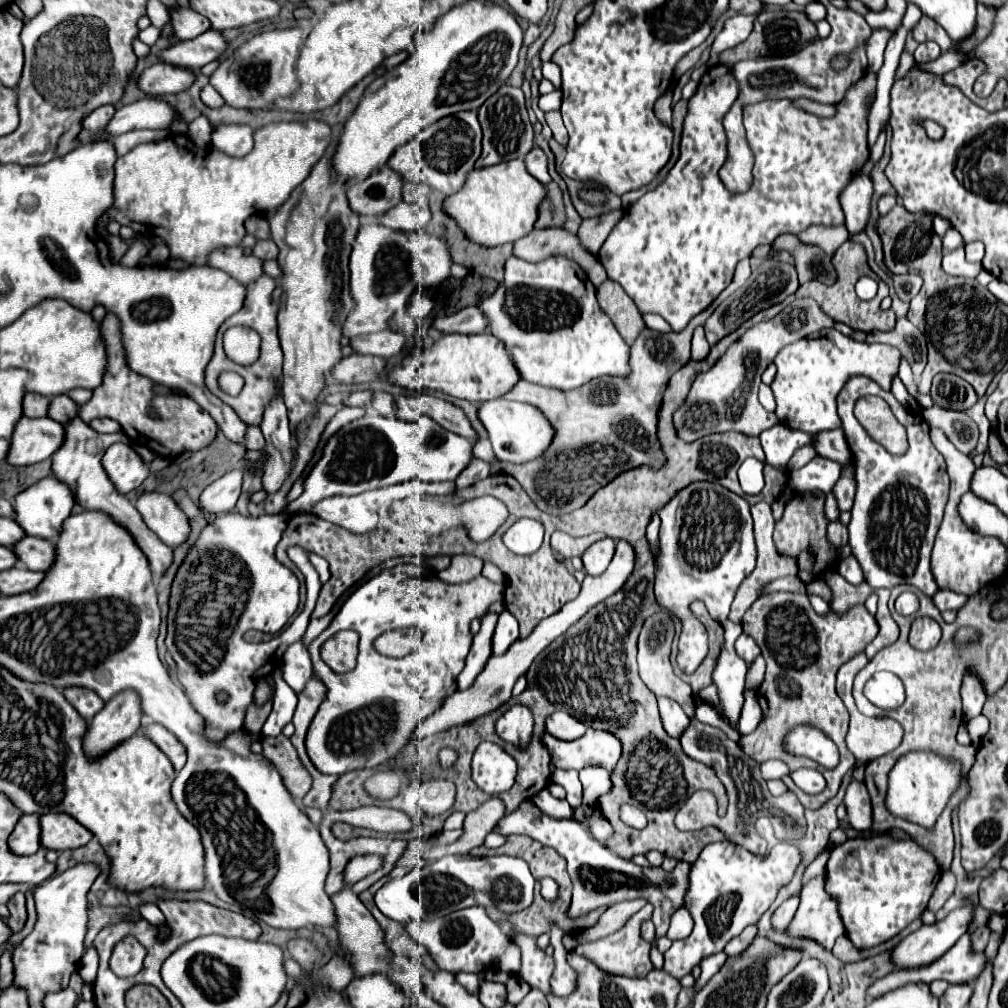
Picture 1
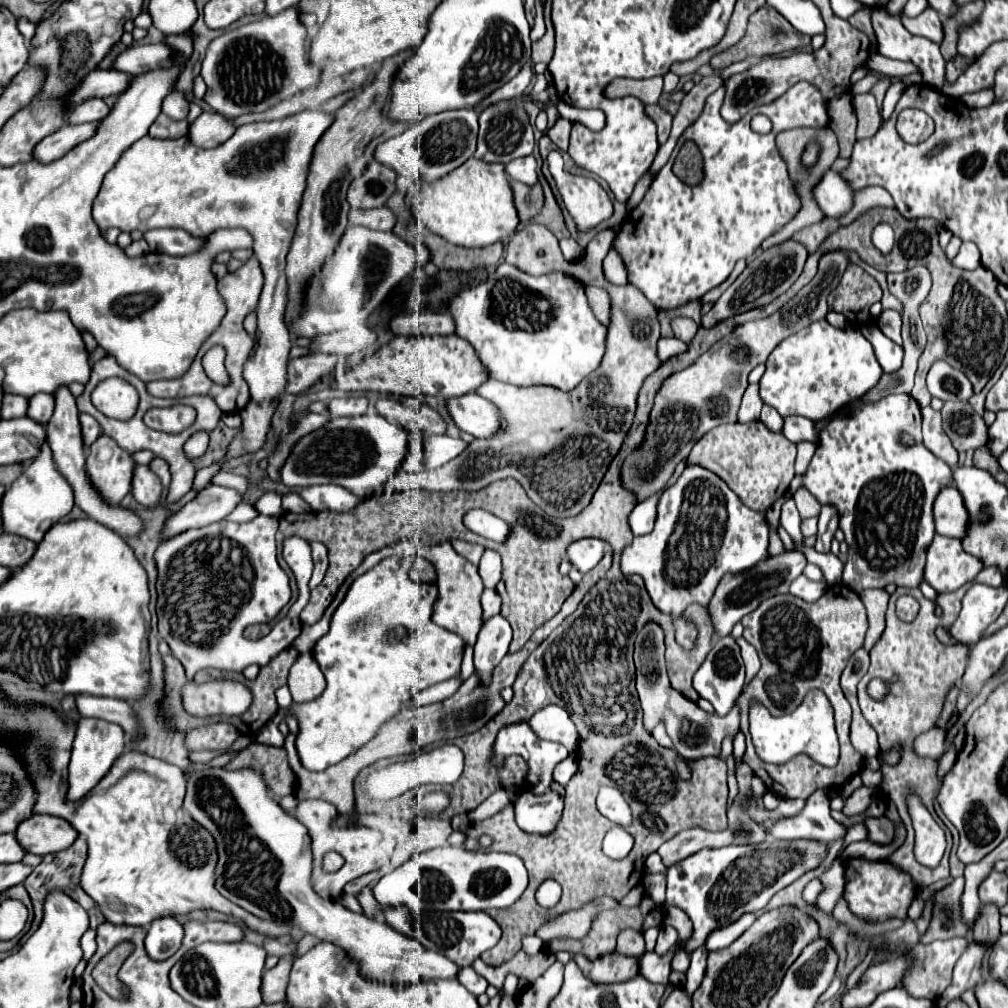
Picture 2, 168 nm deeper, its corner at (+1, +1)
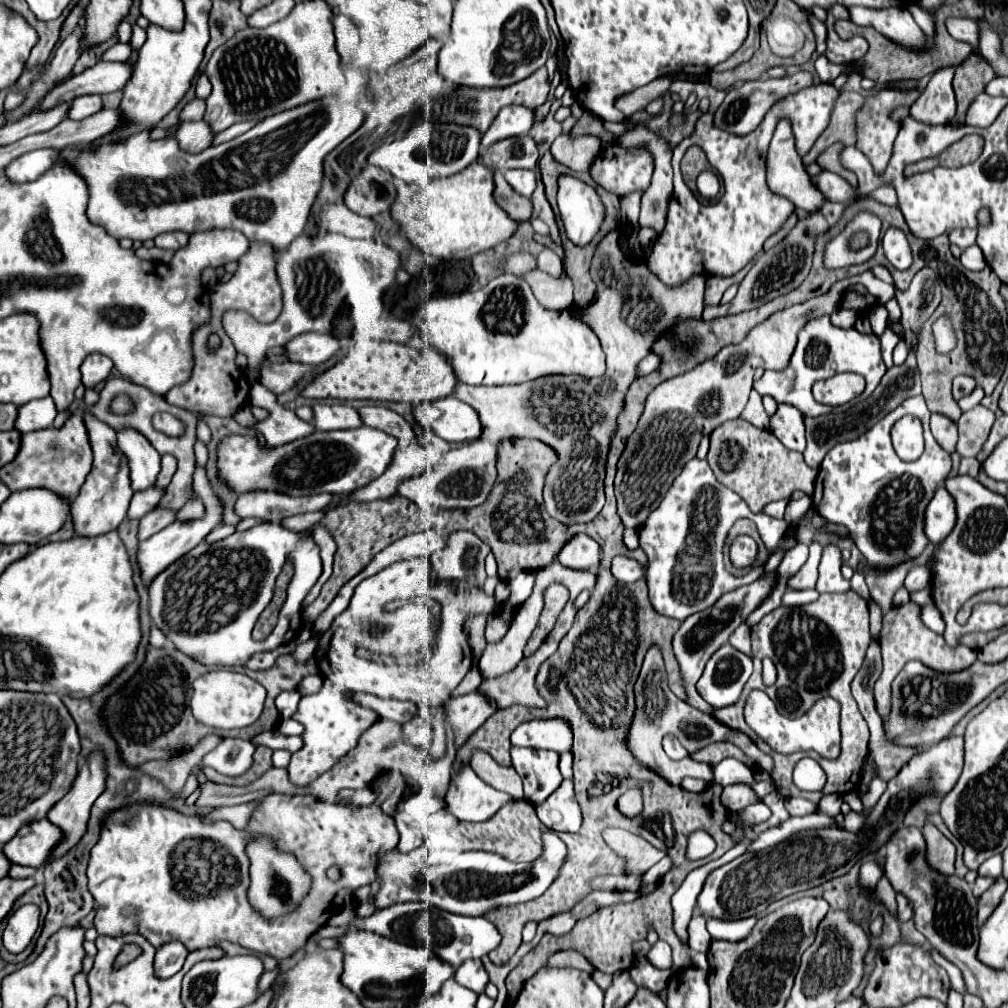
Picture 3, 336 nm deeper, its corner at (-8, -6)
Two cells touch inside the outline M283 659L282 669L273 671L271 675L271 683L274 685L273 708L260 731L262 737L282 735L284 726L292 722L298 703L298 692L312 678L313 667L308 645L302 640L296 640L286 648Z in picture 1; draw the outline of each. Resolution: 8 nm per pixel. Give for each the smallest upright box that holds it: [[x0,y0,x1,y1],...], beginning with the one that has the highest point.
[[282,640,313,693],[260,669,298,737]]

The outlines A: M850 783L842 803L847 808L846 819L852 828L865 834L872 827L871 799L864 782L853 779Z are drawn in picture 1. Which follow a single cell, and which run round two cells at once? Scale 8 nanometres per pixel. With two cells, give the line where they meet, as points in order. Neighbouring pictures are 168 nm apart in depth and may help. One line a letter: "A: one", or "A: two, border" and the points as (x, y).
A: one

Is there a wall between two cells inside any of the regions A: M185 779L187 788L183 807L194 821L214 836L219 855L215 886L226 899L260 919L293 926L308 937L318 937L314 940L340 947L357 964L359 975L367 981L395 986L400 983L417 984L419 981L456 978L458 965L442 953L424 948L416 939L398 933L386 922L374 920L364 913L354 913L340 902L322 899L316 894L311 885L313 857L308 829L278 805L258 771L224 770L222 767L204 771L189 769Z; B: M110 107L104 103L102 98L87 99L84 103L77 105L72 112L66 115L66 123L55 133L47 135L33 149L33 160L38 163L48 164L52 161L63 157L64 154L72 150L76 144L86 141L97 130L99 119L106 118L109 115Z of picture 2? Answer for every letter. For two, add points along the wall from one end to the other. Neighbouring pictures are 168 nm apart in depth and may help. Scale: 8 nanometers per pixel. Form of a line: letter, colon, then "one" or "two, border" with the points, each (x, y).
A: one
B: two, border (96, 122), (81, 123), (66, 123)

